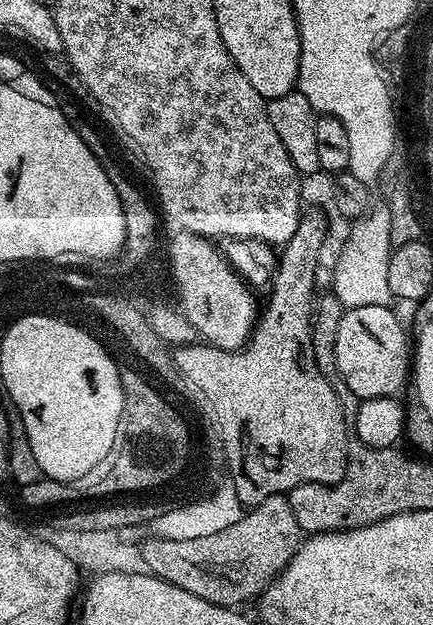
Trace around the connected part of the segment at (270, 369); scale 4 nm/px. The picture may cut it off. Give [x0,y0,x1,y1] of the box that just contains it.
[171,211,350,506]

